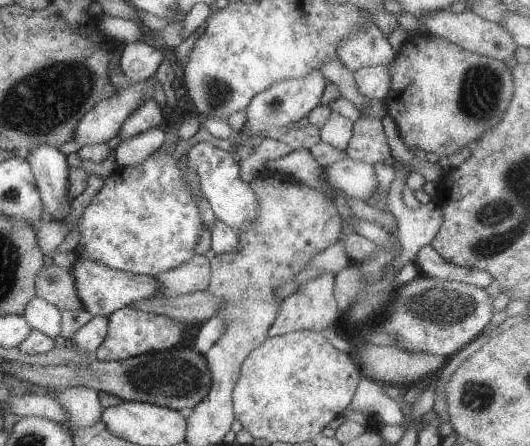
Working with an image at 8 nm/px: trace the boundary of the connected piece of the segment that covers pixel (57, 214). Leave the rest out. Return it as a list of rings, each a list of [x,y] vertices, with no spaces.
[[[38,146],[30,150],[25,160],[30,164],[33,176],[35,177],[35,186],[38,188],[39,198],[43,205],[43,215],[46,218],[51,218],[54,221],[61,222],[70,210],[73,209],[69,203],[72,199],[67,198],[67,177],[68,164],[66,164],[65,155],[60,153],[56,147]]]

